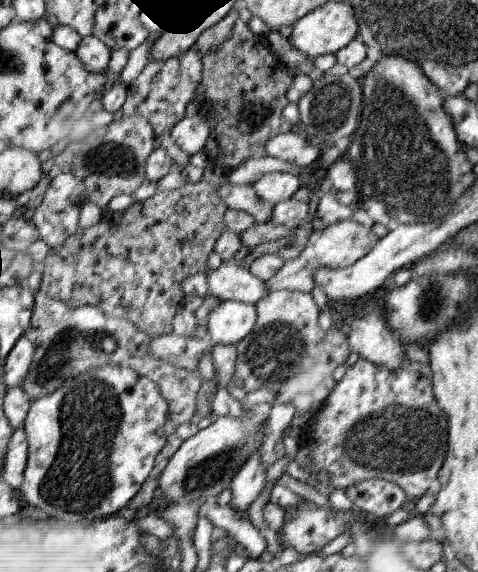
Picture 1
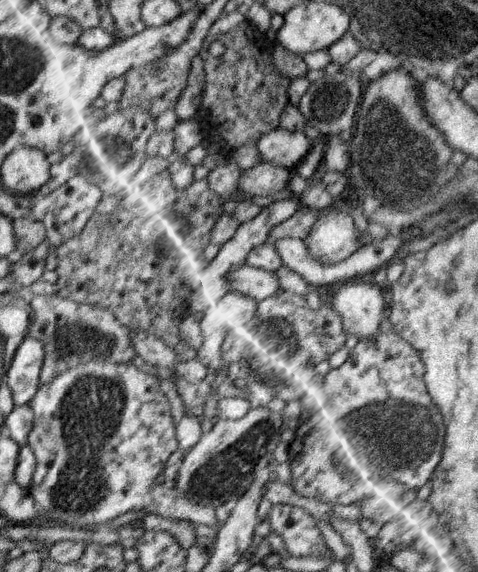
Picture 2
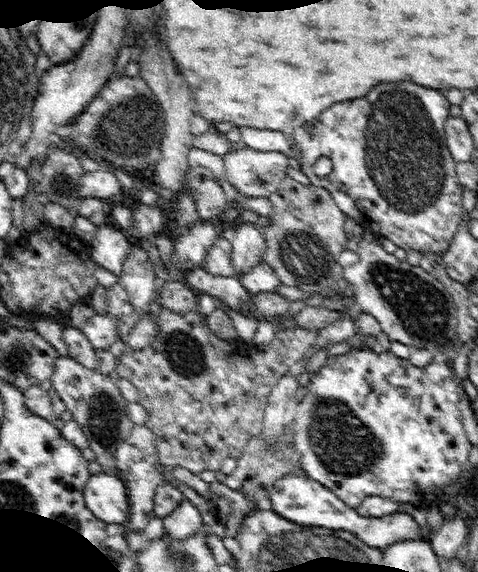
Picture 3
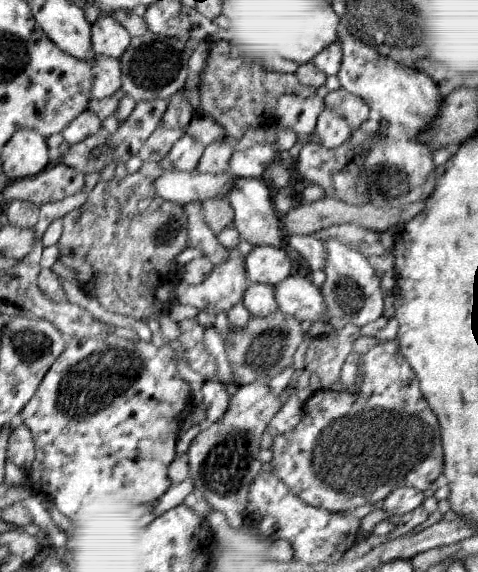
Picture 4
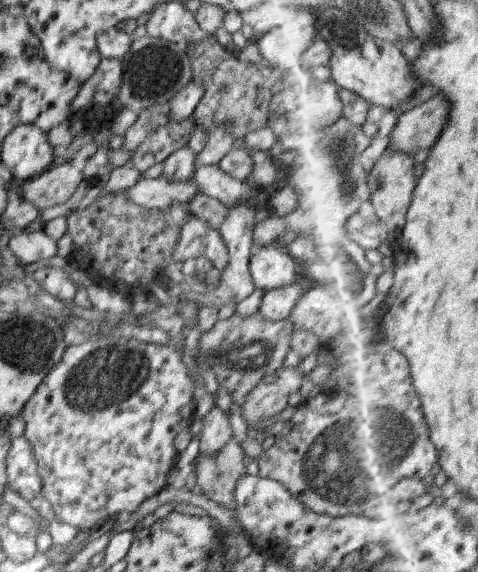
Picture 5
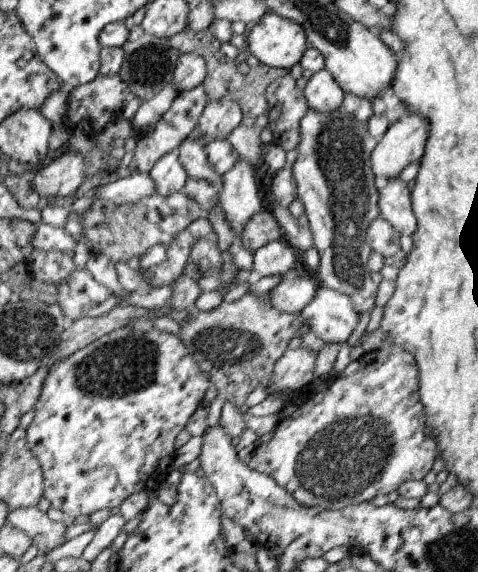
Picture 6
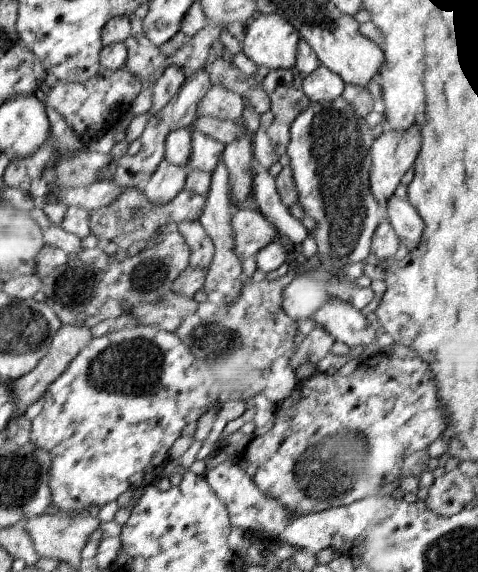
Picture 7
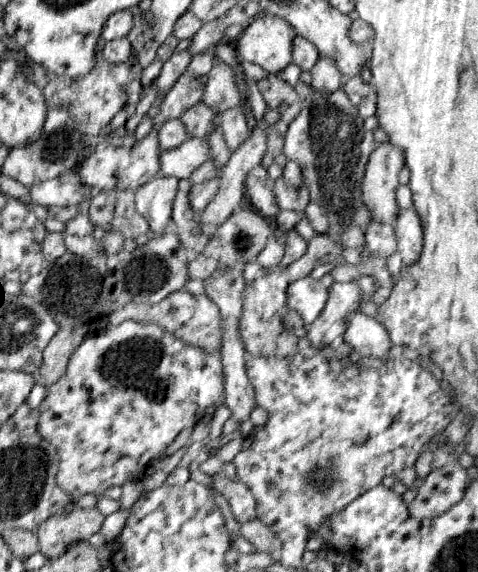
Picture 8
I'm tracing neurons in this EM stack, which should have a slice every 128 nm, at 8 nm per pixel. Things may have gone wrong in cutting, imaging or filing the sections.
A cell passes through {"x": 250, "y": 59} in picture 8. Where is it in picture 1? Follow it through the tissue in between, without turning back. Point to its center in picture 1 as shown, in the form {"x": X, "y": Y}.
{"x": 326, "y": 29}

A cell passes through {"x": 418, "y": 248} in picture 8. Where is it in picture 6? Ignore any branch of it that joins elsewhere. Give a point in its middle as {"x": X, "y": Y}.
{"x": 395, "y": 204}

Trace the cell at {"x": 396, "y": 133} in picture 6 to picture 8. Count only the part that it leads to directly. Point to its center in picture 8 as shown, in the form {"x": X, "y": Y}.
{"x": 378, "y": 188}

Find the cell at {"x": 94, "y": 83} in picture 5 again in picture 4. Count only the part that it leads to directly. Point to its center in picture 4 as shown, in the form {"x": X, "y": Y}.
{"x": 107, "y": 71}

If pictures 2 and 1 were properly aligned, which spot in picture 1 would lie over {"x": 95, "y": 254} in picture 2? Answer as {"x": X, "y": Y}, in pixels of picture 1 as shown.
{"x": 91, "y": 249}

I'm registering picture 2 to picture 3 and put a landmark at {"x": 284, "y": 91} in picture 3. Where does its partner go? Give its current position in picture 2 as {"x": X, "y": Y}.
{"x": 431, "y": 320}

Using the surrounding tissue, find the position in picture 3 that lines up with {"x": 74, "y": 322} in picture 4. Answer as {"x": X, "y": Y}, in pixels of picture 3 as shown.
{"x": 270, "y": 452}

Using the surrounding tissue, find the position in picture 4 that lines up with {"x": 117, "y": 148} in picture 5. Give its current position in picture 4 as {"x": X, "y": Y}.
{"x": 115, "y": 142}

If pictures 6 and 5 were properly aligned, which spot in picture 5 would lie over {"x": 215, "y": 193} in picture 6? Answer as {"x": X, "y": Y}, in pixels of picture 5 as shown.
{"x": 217, "y": 199}

